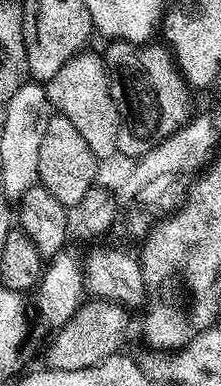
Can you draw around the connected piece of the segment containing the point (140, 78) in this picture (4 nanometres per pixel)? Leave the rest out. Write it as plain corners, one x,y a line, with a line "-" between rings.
111,40
104,52
106,74
110,80
112,99
116,103
116,111
120,111
122,130
120,131
119,154
124,158
137,159
144,156
152,147
156,147
164,139
168,139
181,129
187,121
191,120
190,93
191,86
187,85
178,66
167,46
159,43
143,43
141,41
116,41

